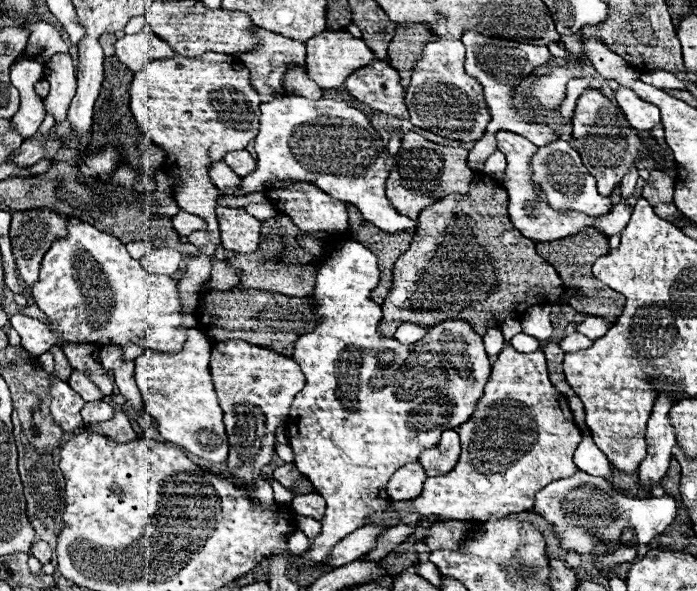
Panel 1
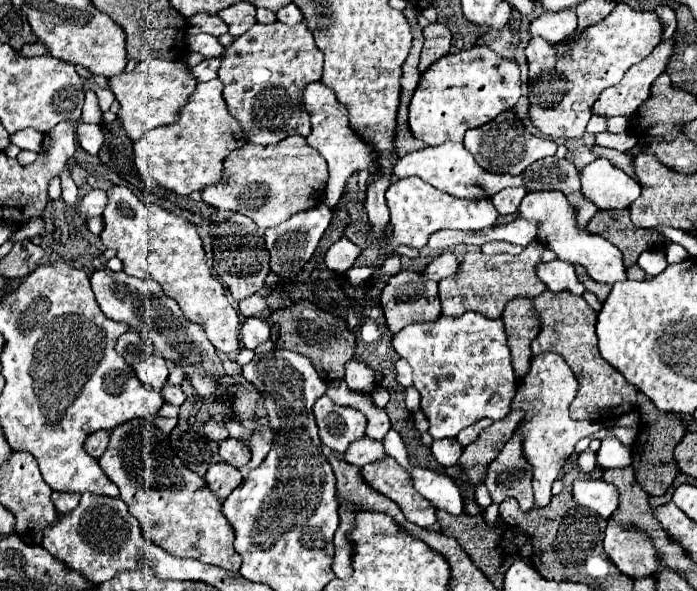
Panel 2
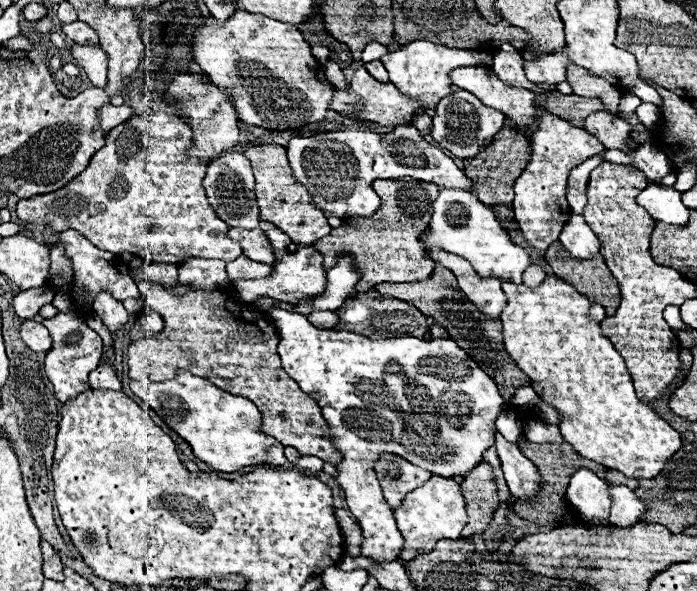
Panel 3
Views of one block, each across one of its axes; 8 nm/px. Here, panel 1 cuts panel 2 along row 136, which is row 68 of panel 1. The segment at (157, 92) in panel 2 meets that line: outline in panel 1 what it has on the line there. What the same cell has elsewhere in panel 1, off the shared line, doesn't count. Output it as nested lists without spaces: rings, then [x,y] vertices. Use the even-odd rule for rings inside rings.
[[[144,28],[138,34],[126,34],[126,36],[118,38],[116,56],[132,72],[140,72],[148,62],[170,58],[170,56],[174,56],[174,52],[156,34],[152,34],[148,28]]]

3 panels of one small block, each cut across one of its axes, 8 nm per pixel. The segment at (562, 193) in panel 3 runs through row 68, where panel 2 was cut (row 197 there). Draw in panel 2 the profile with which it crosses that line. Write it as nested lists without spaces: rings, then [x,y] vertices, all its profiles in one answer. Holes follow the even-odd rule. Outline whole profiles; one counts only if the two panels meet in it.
[[[440,144],[434,148],[424,148],[418,152],[410,152],[404,158],[400,158],[394,166],[394,174],[398,178],[404,176],[418,176],[422,180],[426,180],[428,184],[432,184],[434,188],[454,196],[454,198],[462,198],[462,200],[472,200],[478,202],[482,198],[492,198],[494,194],[498,194],[504,188],[512,188],[512,186],[524,186],[524,176],[510,176],[510,174],[492,174],[486,172],[484,168],[478,166],[478,162],[474,160],[474,156],[462,146],[462,144]]]

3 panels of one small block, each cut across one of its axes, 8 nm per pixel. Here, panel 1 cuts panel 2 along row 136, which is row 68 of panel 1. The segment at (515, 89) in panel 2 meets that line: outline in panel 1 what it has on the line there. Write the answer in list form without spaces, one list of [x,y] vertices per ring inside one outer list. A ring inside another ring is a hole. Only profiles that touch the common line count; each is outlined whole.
[[[438,40],[424,46],[422,60],[406,88],[406,108],[414,126],[438,136],[458,142],[476,142],[484,136],[490,114],[482,84],[464,72],[464,44],[460,40]]]

